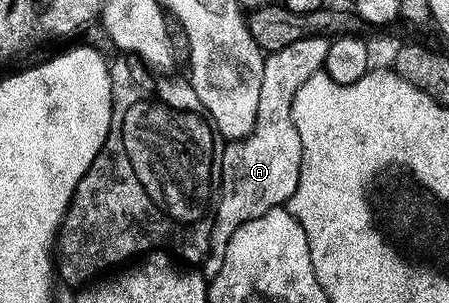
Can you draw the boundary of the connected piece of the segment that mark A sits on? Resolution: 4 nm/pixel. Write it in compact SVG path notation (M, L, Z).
M311 35L303 37L299 41L291 41L287 49L270 51L265 56L265 68L263 69L263 85L259 89L259 109L257 110L257 126L245 139L236 144L237 147L227 157L221 159L221 194L217 200L217 216L213 222L213 232L209 242L209 255L199 270L206 280L211 281L223 269L223 257L227 253L227 245L239 229L239 225L247 225L255 217L263 217L272 207L280 207L295 193L301 176L301 158L303 157L303 145L299 141L299 131L293 124L293 101L299 85L307 81L317 71L325 66L327 49L330 40L323 35Z

